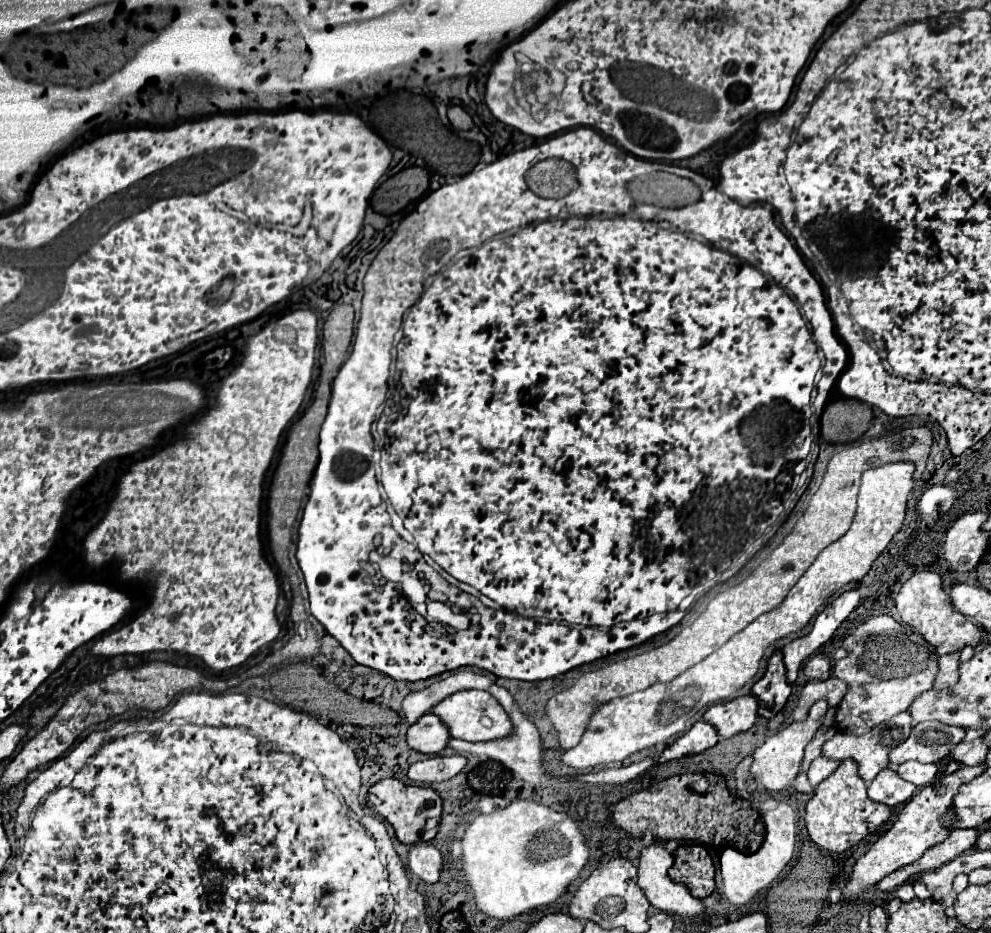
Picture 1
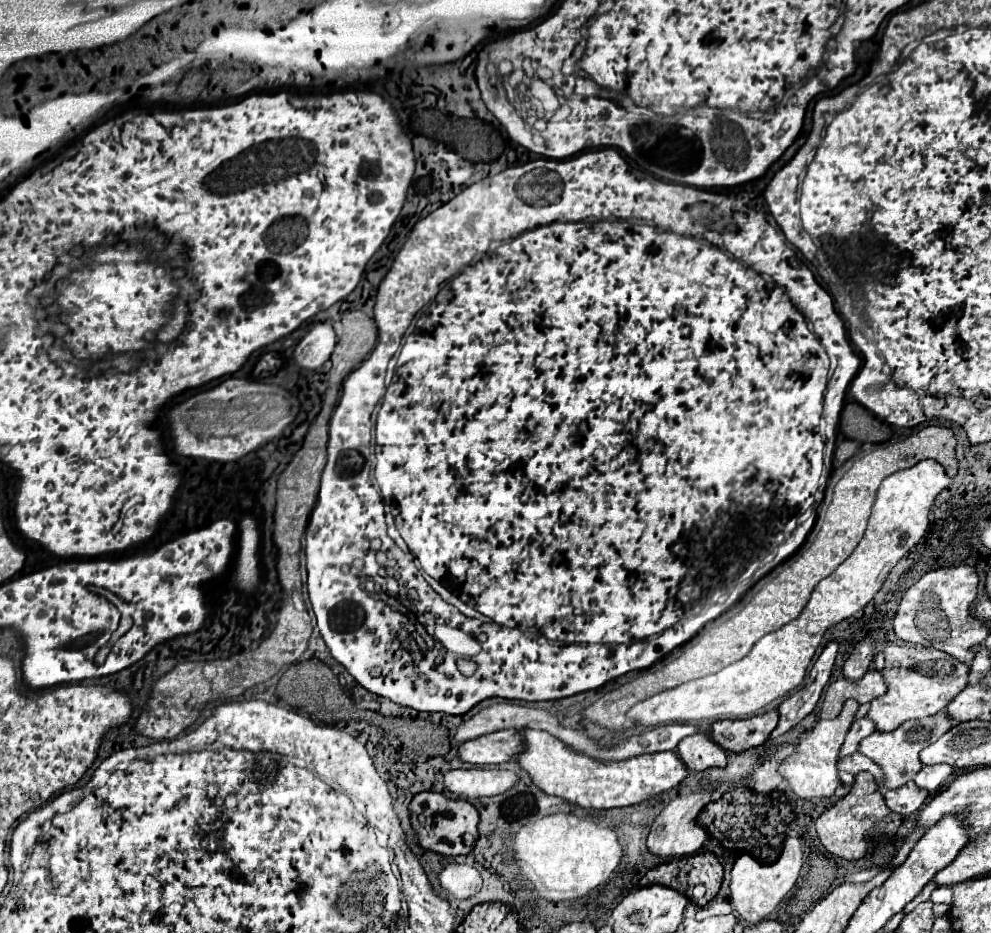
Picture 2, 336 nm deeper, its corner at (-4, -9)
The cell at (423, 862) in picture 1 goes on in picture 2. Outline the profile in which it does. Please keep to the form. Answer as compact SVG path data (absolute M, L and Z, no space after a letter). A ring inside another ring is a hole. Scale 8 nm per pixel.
M448 863L440 875L438 875L438 883L440 887L450 893L456 899L468 899L474 893L480 891L482 887L482 877L480 873L470 867L470 865L462 865L462 863Z

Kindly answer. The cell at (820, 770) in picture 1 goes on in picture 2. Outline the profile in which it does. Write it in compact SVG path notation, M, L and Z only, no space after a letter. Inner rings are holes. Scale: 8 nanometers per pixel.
M852 753L850 757L844 757L838 761L838 771L846 771L846 773L860 773L860 771L868 771L872 773L872 777L880 783L882 781L882 771L878 769L878 765L874 761L870 761L868 757L864 757L862 753Z

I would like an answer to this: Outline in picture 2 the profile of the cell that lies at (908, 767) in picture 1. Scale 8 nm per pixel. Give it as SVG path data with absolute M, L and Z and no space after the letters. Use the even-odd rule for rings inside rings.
M942 763L942 765L922 767L922 769L916 773L914 783L916 783L918 787L922 787L922 789L934 793L934 791L938 791L938 789L950 779L952 773L954 773L954 767L944 765L944 763Z

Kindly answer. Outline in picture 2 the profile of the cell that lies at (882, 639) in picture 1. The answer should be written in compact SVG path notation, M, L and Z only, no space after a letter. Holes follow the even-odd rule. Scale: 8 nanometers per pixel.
M886 645L884 659L886 665L880 673L888 691L886 695L870 703L870 711L866 715L870 721L874 721L876 731L880 733L894 731L908 719L936 715L968 685L968 665L956 661L948 653L942 653L934 647Z

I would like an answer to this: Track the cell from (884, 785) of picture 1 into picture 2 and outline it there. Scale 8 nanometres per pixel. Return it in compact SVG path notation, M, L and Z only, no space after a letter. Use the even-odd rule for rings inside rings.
M908 781L906 785L902 785L898 789L886 791L884 799L886 799L886 805L894 813L900 813L900 815L908 817L908 815L912 815L914 811L918 811L924 805L924 801L928 799L928 791L916 787L914 781Z

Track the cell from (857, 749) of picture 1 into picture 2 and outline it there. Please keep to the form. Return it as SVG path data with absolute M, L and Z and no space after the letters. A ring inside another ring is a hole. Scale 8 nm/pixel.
M944 711L932 715L932 717L924 717L924 719L918 719L918 721L906 721L906 725L900 725L898 729L890 731L890 733L872 733L870 737L866 737L858 751L862 751L866 757L870 757L872 761L878 763L878 767L882 769L882 787L884 789L894 789L894 787L902 787L904 783L908 783L916 773L918 769L922 767L920 759L918 759L918 753L928 747L930 743L934 743L938 737L942 737L942 733L946 733L952 725L956 725L954 721L950 721L946 717Z

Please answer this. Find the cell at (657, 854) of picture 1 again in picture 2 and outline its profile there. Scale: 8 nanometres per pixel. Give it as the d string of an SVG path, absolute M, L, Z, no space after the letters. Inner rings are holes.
M700 791L700 793L692 793L688 797L680 797L680 799L670 801L662 809L662 813L656 817L656 821L652 823L652 829L650 829L650 835L648 835L648 841L646 841L648 853L658 855L664 861L678 859L680 855L692 855L692 853L696 853L702 847L702 843L706 841L706 837L708 837L708 833L696 823L696 815L700 813L700 809L710 799L712 799L710 791Z

